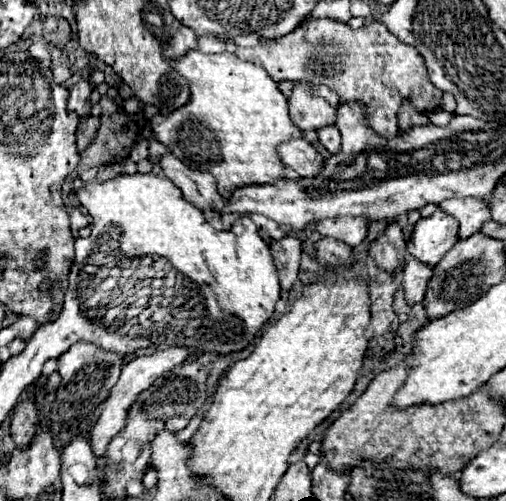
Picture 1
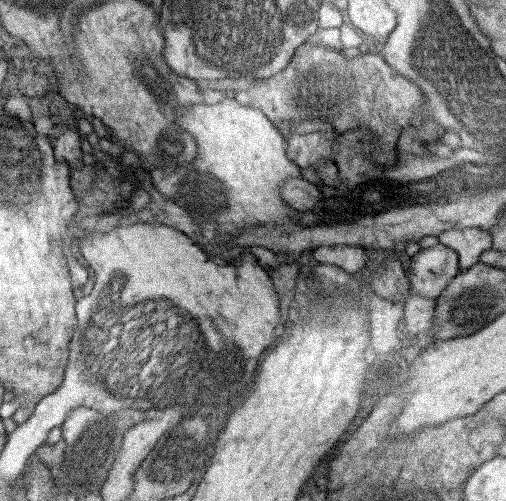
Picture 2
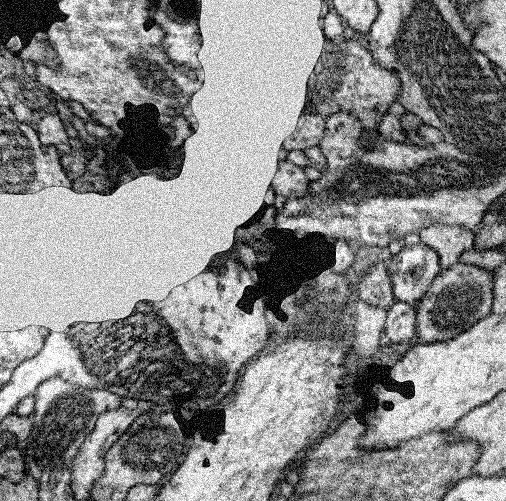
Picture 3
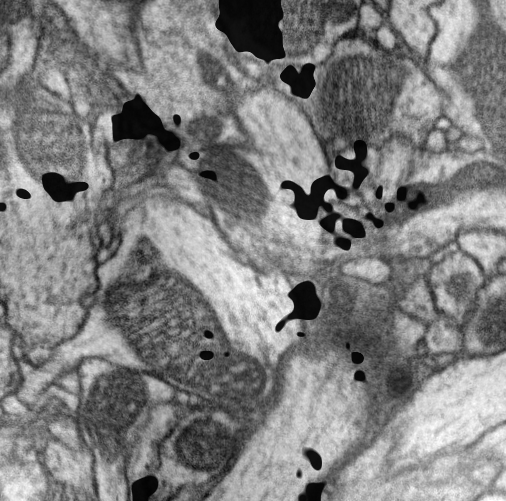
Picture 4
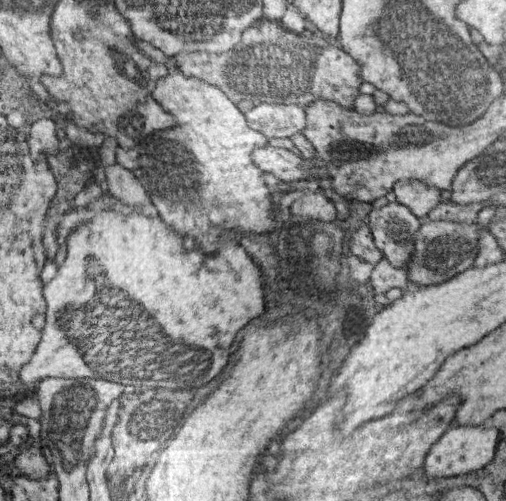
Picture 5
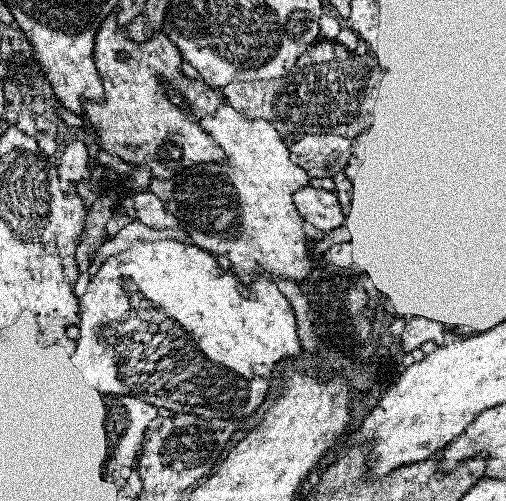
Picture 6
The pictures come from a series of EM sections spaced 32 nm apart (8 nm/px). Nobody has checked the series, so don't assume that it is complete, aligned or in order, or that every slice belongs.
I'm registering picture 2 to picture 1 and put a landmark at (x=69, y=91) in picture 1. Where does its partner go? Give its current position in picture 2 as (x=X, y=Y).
(x=54, y=138)

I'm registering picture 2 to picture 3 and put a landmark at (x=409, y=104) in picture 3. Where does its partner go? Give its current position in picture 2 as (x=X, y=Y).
(x=429, y=114)

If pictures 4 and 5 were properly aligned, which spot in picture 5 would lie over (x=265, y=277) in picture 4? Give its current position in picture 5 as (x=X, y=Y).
(x=214, y=256)

